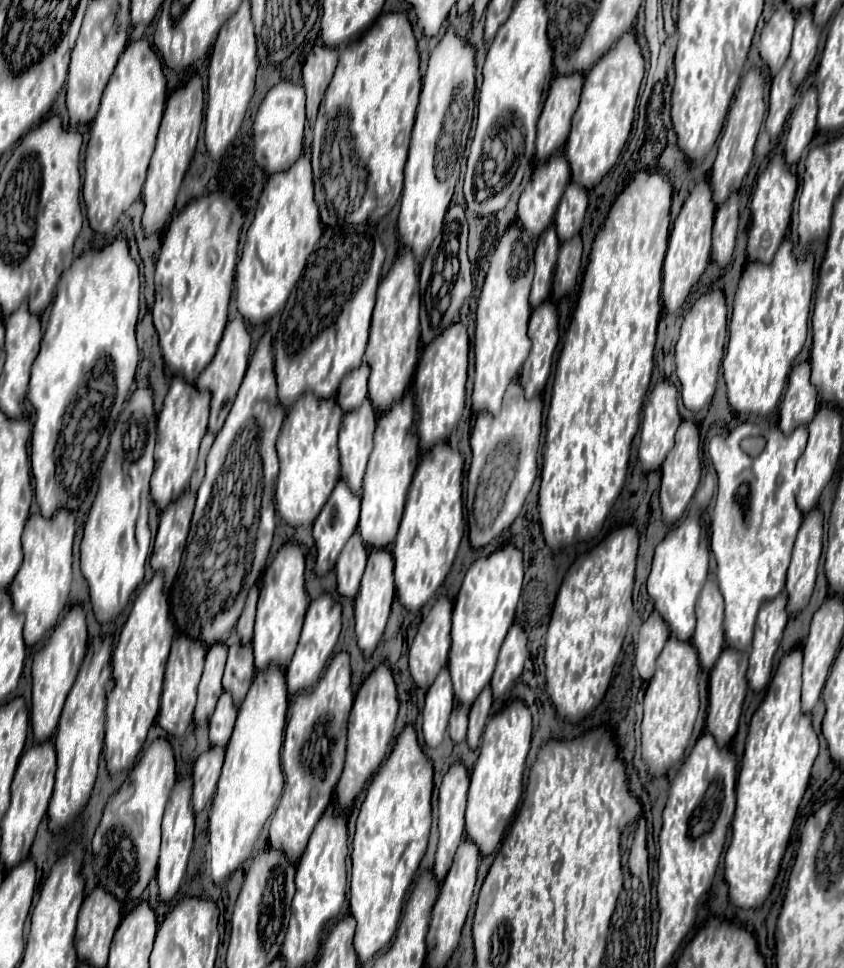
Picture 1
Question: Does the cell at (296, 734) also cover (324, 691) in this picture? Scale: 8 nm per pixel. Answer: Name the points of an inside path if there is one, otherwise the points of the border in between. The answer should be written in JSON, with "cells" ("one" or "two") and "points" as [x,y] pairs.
{"cells":"one","points":[[311,714]]}

